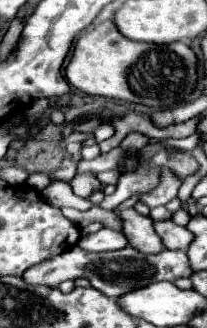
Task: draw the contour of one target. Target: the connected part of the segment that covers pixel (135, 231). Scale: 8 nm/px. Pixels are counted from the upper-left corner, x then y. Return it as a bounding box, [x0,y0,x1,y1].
[120,209,164,255]

